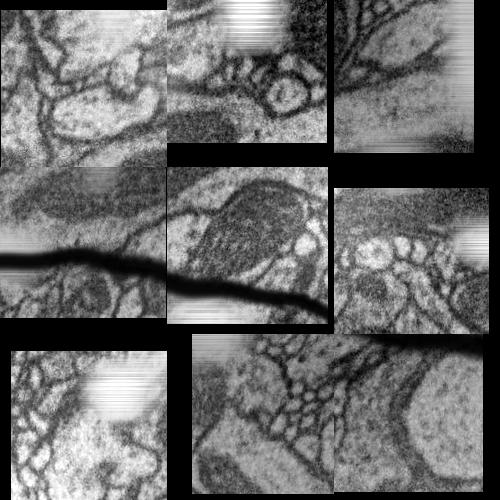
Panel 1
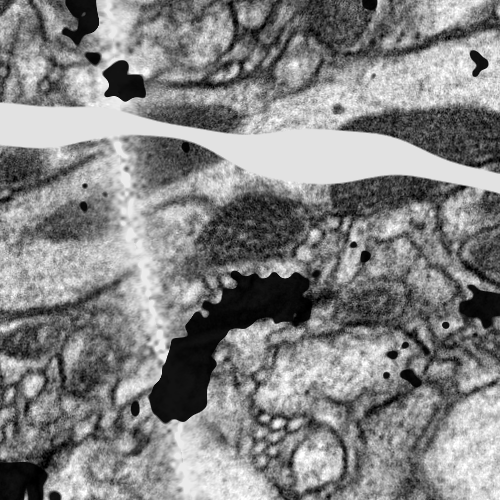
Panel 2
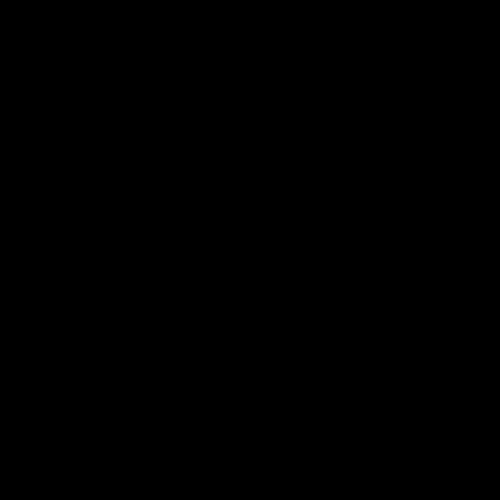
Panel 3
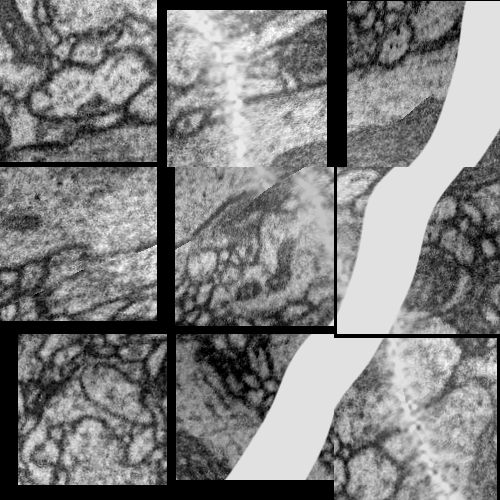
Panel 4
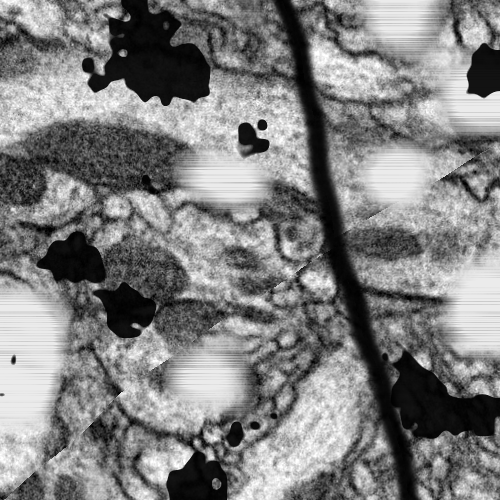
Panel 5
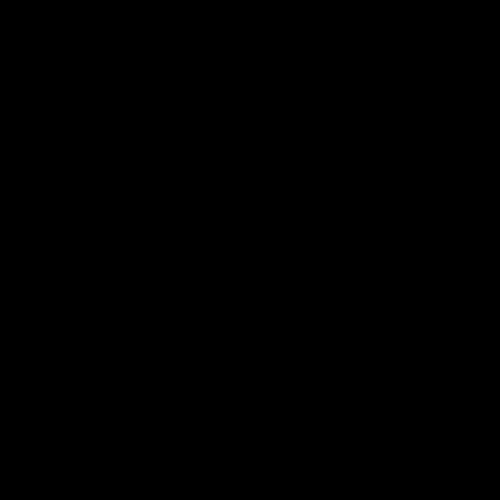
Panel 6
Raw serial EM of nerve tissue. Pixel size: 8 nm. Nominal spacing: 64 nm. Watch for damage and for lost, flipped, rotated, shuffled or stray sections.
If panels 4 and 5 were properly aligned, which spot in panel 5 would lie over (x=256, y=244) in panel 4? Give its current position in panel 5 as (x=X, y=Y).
(x=283, y=248)

